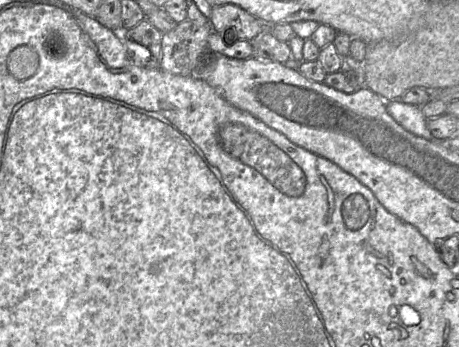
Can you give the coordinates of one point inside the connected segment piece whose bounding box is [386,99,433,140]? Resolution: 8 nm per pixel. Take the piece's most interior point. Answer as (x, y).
(410, 117)

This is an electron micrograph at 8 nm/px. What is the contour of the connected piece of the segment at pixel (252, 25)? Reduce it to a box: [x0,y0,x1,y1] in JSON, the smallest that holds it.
[212,4,268,41]

